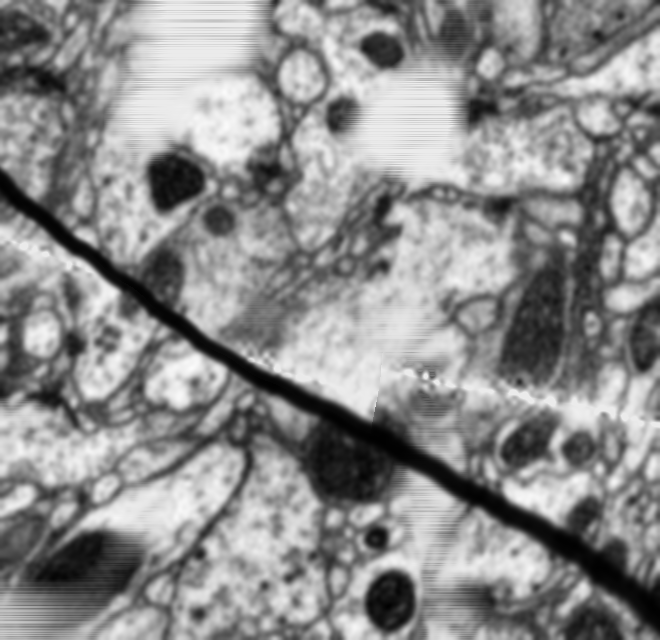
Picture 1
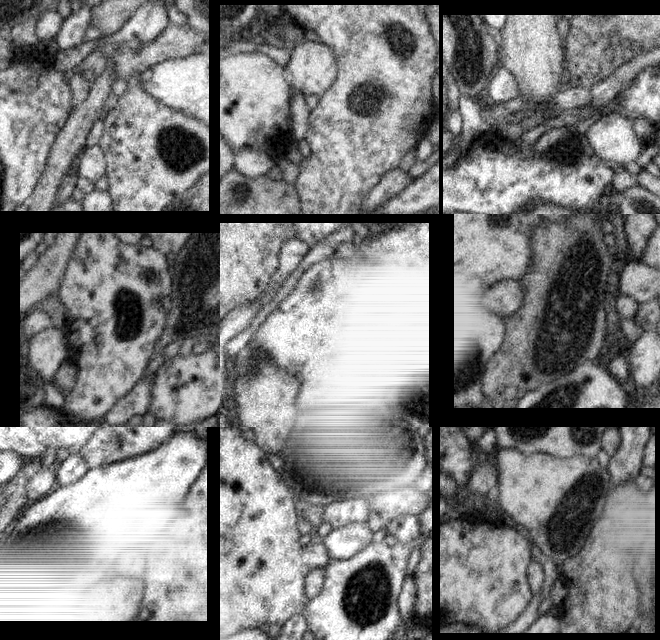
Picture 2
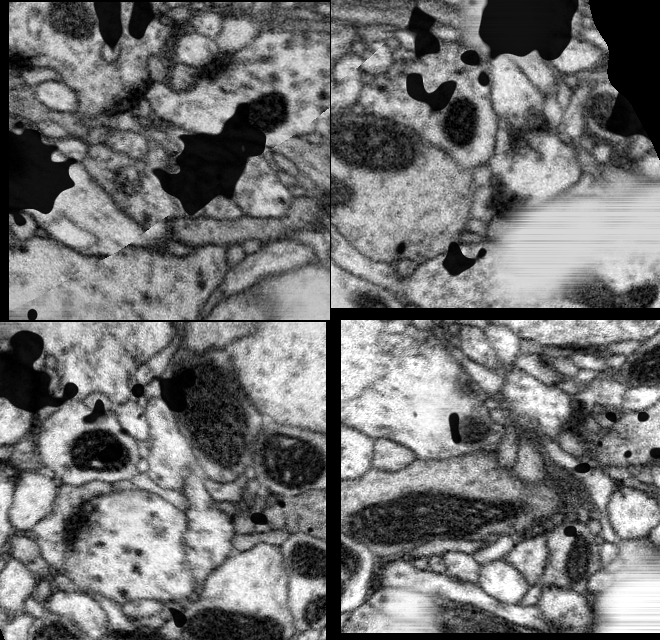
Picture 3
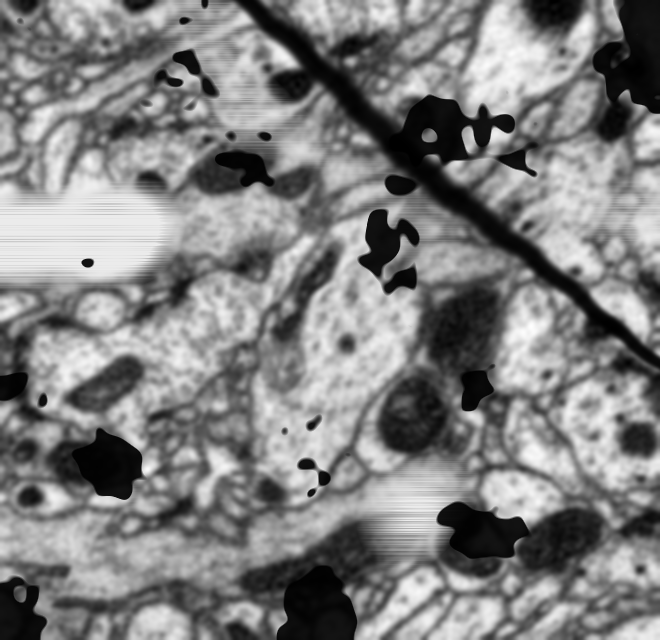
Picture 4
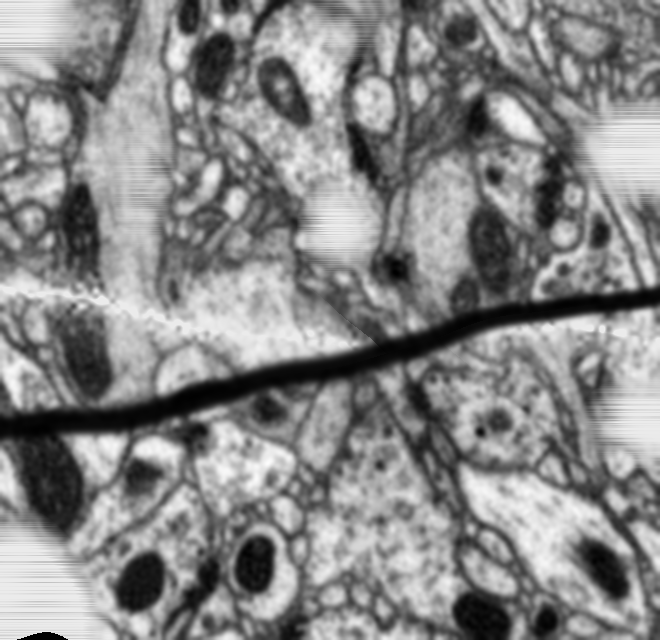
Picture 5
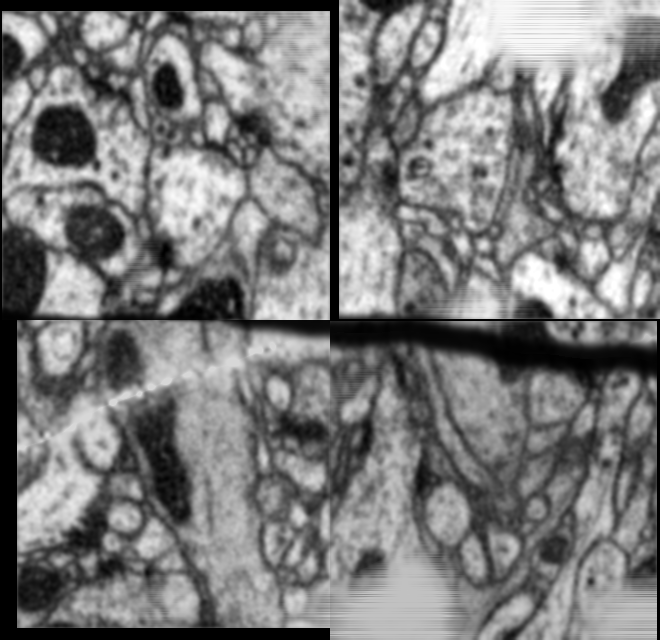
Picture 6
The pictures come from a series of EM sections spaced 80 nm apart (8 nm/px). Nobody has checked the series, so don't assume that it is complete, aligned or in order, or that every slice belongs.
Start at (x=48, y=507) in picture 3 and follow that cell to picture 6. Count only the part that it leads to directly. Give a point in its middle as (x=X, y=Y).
(x=100, y=29)

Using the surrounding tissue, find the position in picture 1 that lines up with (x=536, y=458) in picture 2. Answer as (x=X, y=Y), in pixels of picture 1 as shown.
(x=535, y=477)

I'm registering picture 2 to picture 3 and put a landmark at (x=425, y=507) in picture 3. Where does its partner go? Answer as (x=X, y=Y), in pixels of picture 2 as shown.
(x=565, y=290)

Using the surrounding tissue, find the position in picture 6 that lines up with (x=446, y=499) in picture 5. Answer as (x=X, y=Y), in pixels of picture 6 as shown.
(x=389, y=100)

